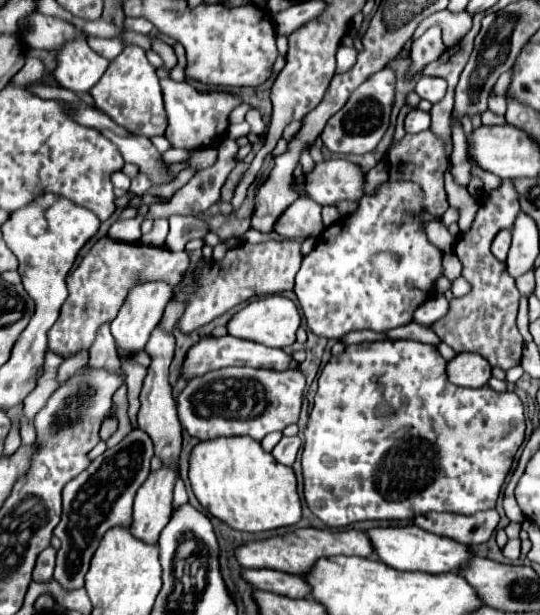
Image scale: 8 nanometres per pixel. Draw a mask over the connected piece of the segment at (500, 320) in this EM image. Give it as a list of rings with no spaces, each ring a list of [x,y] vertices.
[[[502,181],[502,187],[498,191],[492,191],[488,203],[482,205],[480,211],[476,213],[470,231],[460,233],[458,243],[454,247],[456,255],[464,265],[462,277],[472,285],[472,291],[464,297],[452,299],[448,315],[432,325],[432,329],[440,335],[440,339],[446,345],[450,345],[456,353],[464,353],[464,351],[478,353],[484,359],[488,359],[492,367],[500,367],[504,371],[508,371],[514,365],[520,365],[520,357],[522,357],[524,341],[516,327],[520,293],[516,289],[514,279],[508,275],[506,265],[492,255],[490,245],[498,231],[512,229],[518,211],[520,205],[512,181]]]

